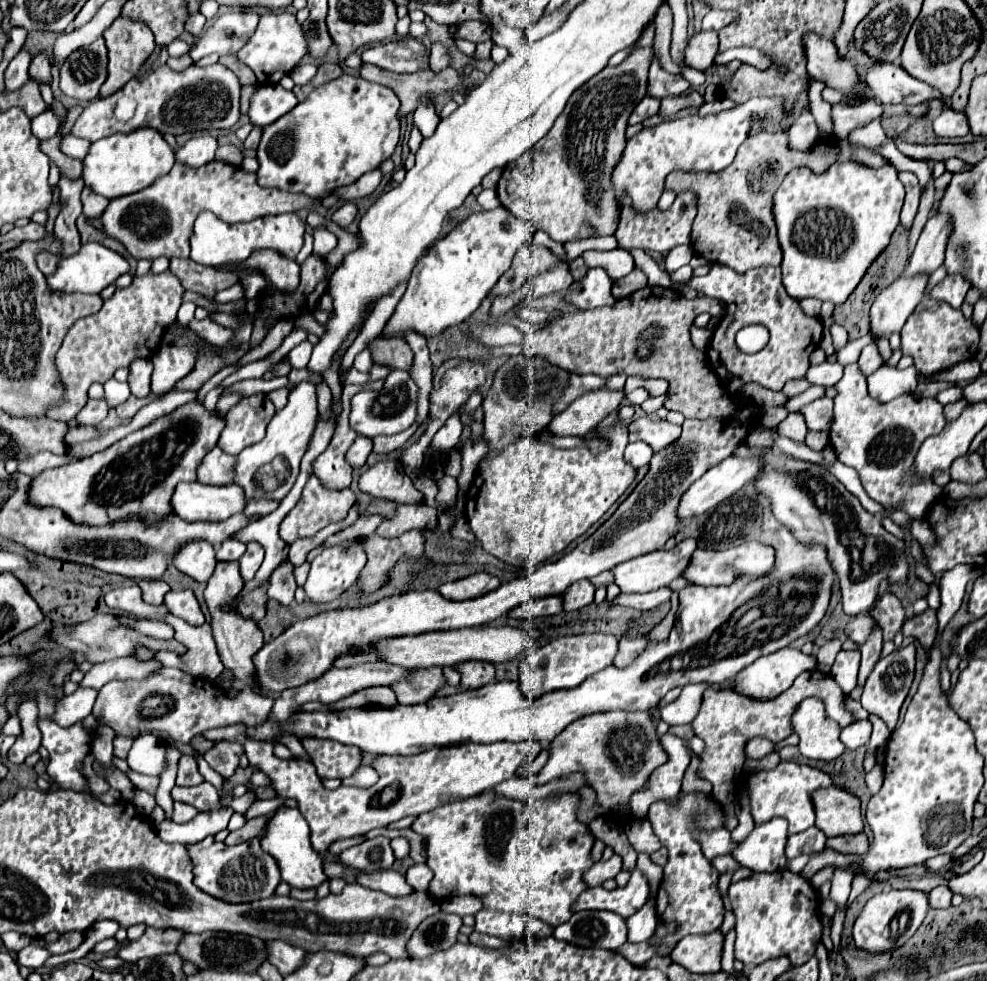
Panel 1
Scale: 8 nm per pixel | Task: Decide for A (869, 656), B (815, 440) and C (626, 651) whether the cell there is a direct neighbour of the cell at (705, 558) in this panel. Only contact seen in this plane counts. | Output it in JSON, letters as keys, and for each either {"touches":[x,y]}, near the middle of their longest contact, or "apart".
{"A":"apart","B":"apart","C":"apart"}

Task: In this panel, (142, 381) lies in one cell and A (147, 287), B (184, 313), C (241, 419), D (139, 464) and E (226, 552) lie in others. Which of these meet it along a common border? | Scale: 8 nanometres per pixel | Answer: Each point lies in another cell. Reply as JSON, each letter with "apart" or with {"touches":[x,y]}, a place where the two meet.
{"A":{"touches":[137,358]},"B":"apart","C":"apart","D":"apart","E":"apart"}

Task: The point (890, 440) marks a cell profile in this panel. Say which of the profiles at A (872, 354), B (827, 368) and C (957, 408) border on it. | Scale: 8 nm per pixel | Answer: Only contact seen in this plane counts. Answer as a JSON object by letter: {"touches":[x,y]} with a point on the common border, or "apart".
{"A":{"touches":[860,371]},"B":{"touches":[841,376]},"C":{"touches":[943,414]}}

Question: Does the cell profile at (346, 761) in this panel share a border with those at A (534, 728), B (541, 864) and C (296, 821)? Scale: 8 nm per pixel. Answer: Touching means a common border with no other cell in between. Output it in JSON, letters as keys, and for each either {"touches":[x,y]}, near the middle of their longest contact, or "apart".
{"A":{"touches":[333,740]},"B":"apart","C":"apart"}

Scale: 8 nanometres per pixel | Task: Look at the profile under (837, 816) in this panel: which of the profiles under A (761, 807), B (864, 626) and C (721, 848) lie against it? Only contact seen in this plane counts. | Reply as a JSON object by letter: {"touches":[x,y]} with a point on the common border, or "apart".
{"A":{"touches":[813,801]},"B":"apart","C":"apart"}

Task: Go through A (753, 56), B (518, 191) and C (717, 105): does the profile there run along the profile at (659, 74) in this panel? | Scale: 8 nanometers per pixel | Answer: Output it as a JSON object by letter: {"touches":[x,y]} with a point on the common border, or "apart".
{"A":"apart","B":{"touches":[647,75]},"C":"apart"}

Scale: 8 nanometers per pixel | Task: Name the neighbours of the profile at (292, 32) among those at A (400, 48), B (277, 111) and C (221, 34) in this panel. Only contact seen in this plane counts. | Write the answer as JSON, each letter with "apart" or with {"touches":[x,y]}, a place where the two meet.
{"A":"apart","B":{"touches":[268,84]},"C":{"touches":[248,41]}}

